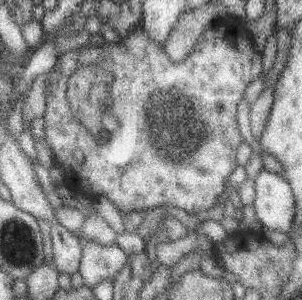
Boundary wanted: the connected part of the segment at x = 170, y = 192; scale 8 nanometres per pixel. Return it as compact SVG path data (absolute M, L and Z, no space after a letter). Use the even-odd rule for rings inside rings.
M229 22L229 24L219 24L219 26L213 26L213 28L210 26L205 27L195 41L193 48L189 51L189 54L179 62L171 62L162 51L162 45L151 40L142 31L142 28L138 27L129 32L125 38L119 40L118 44L104 45L101 47L97 45L85 45L80 49L59 54L53 66L57 67L57 70L60 72L59 77L51 81L51 83L46 84L46 87L49 88L49 94L45 96L46 105L41 117L44 122L42 138L45 139L49 150L52 152L55 165L63 169L63 187L66 191L75 190L75 192L81 192L81 194L87 194L87 192L89 192L89 194L95 194L95 196L98 197L102 196L105 200L111 202L121 214L128 214L133 212L133 210L144 212L147 208L155 208L162 205L169 205L181 209L189 215L195 215L195 213L201 212L202 210L212 208L217 198L224 192L227 192L224 182L226 182L227 177L237 166L234 156L236 148L242 142L242 138L237 128L235 110L245 87L261 73L260 57L260 52L254 48L253 44L249 43L247 33L243 32L243 28L241 28L239 22L233 22L233 26L231 26L231 22ZM91 65L96 65L102 68L102 70L106 70L111 77L109 92L107 94L108 102L102 105L102 126L106 132L109 132L109 139L103 142L103 144L99 144L97 139L74 117L66 101L66 82L72 75L72 72L77 70L79 66ZM75 150L81 152L81 160L79 161L73 159L73 152L75 152Z

